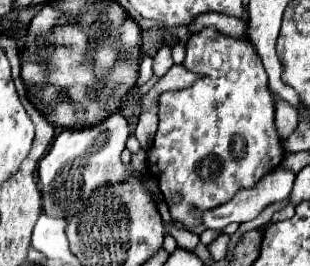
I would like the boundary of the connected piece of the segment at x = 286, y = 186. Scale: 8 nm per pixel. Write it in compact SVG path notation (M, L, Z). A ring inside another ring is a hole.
M278 167L278 169L270 171L268 175L264 175L262 183L258 183L254 189L238 191L238 195L230 203L224 203L220 207L208 209L208 211L192 209L190 213L206 229L220 231L232 221L246 223L246 221L258 217L258 213L270 203L288 199L290 191L292 191L292 183L294 183L294 173Z

